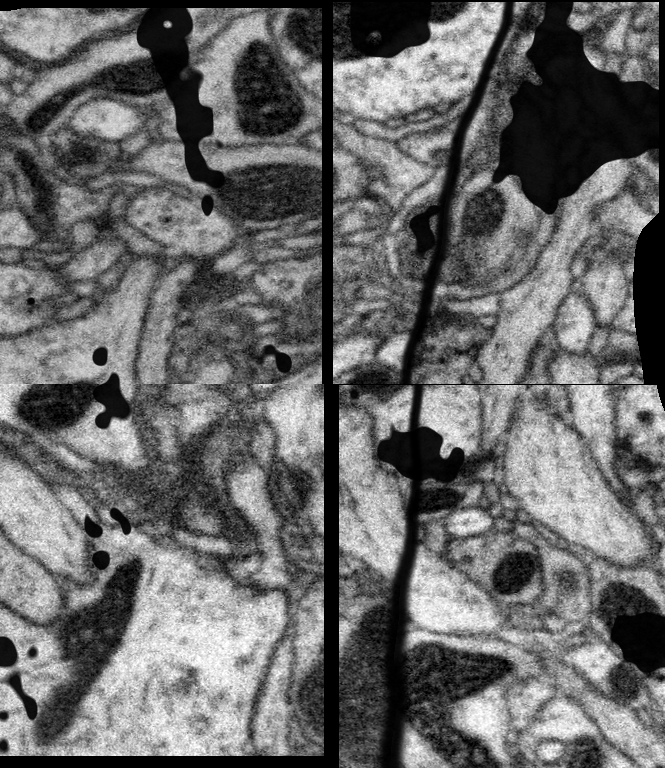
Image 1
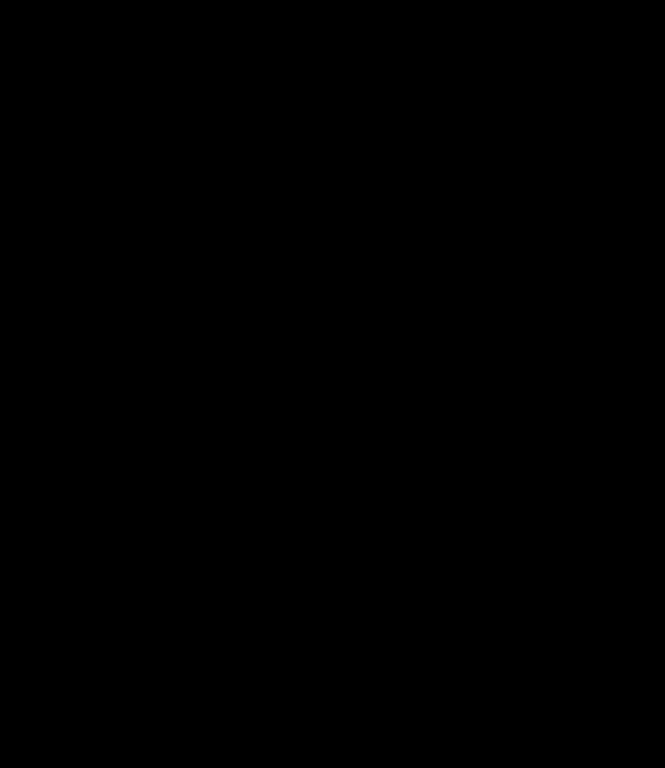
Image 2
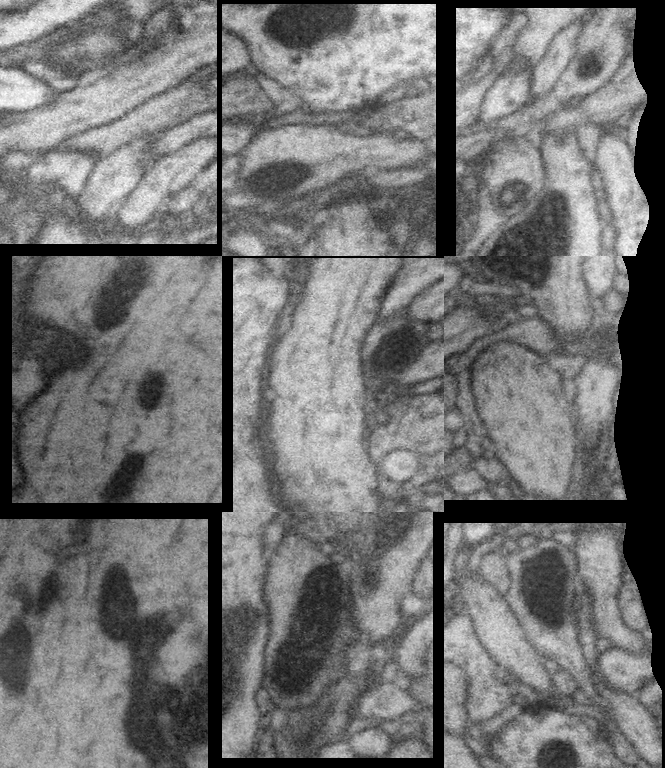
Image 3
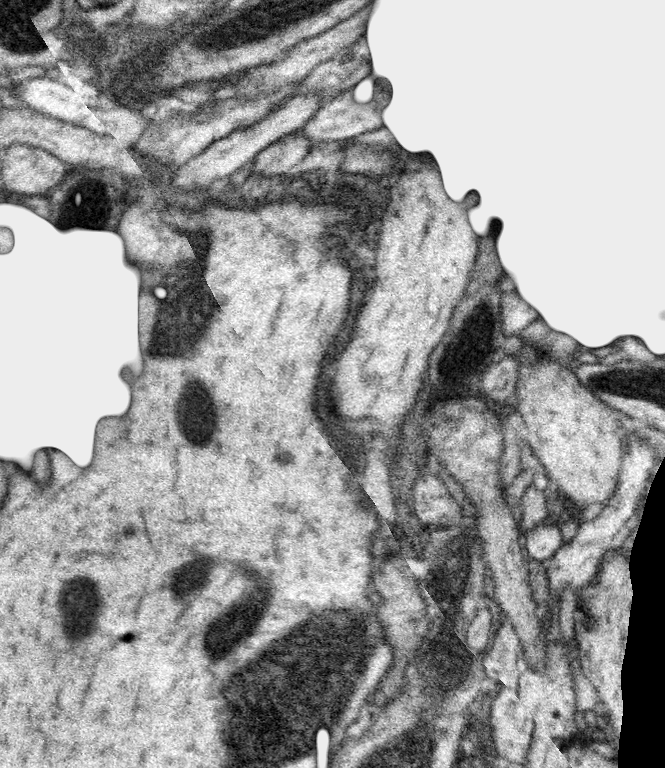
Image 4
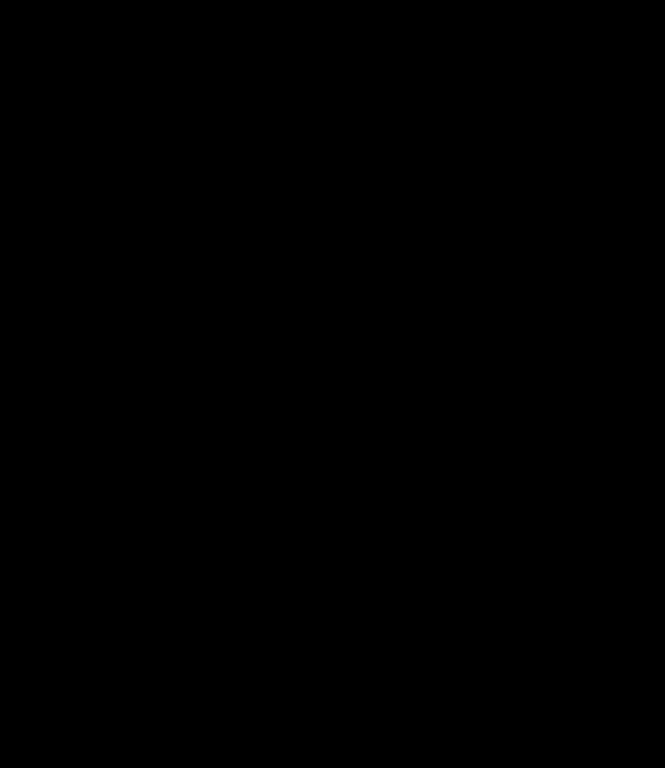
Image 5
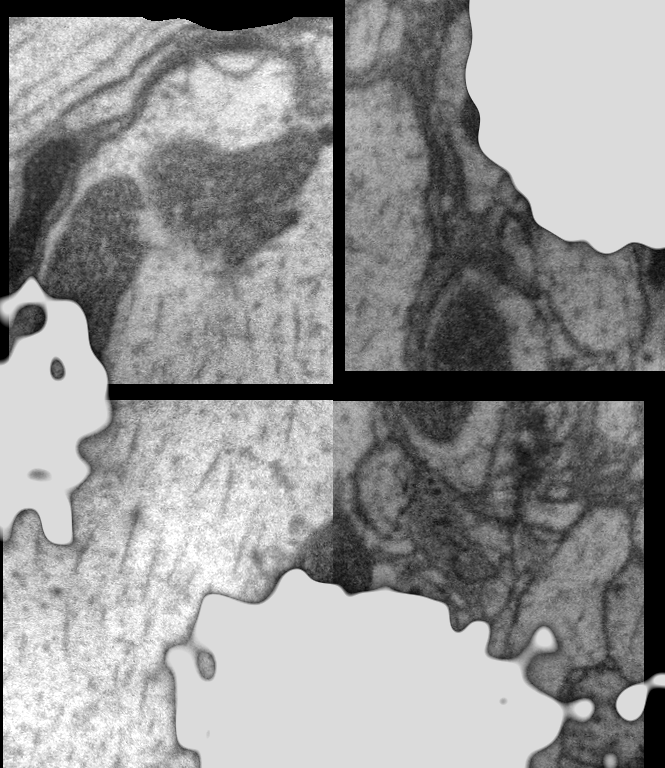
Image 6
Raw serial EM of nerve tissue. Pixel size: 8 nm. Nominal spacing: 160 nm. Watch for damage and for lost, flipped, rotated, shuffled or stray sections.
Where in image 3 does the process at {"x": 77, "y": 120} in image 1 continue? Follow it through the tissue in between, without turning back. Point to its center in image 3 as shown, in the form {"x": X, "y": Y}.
{"x": 0, "y": 89}

